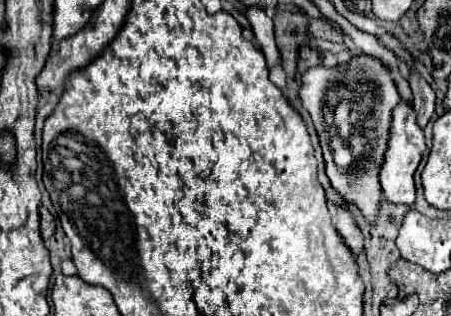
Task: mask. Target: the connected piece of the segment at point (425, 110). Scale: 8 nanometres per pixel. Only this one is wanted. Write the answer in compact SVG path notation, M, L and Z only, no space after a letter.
M410 70L408 82L414 97L412 105L414 105L414 111L416 111L416 117L418 117L418 125L424 129L435 110L435 92L431 86L420 77L420 73L418 73L417 70Z

